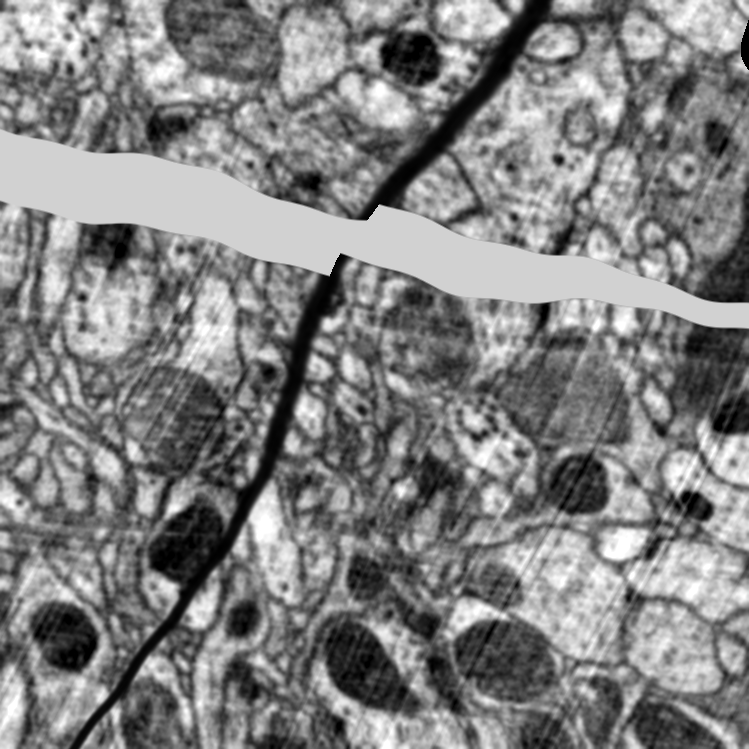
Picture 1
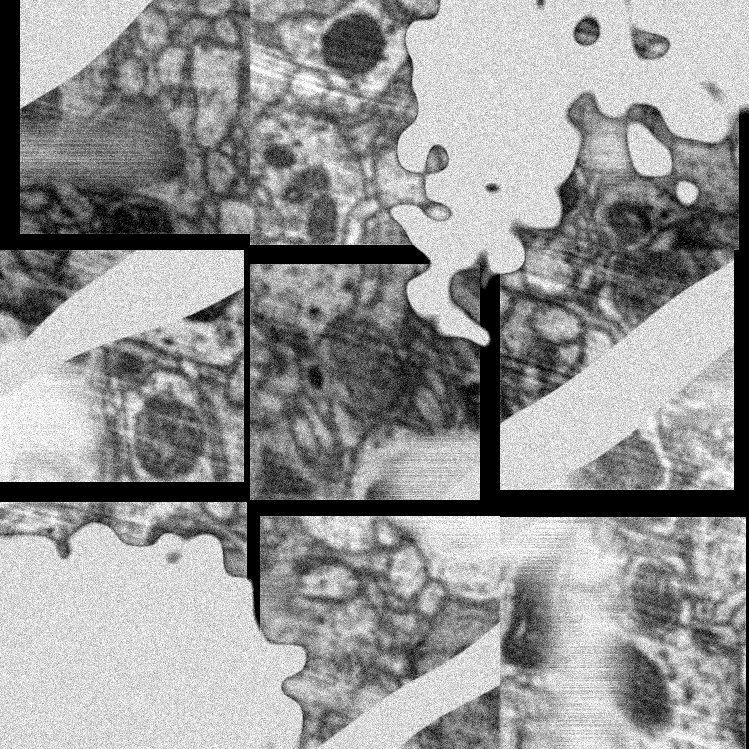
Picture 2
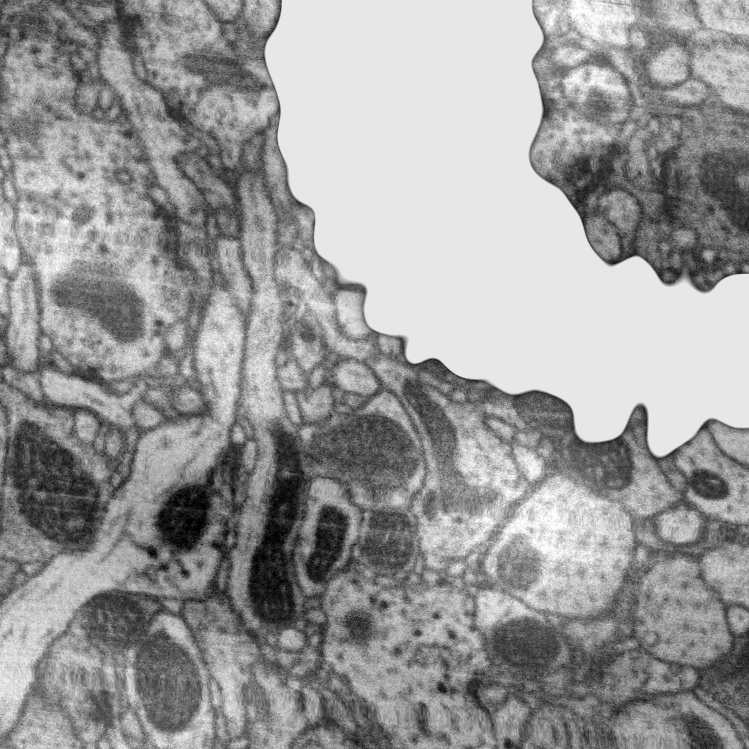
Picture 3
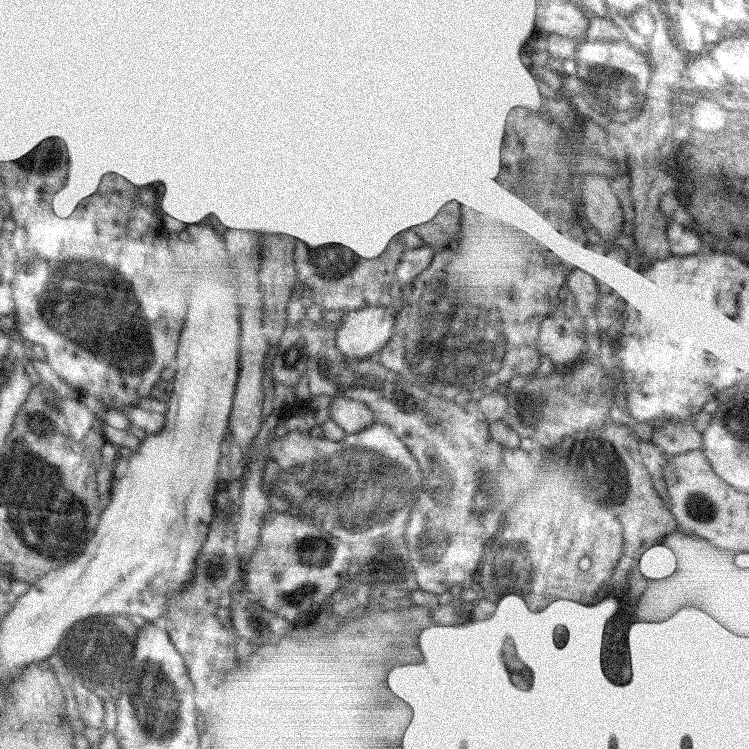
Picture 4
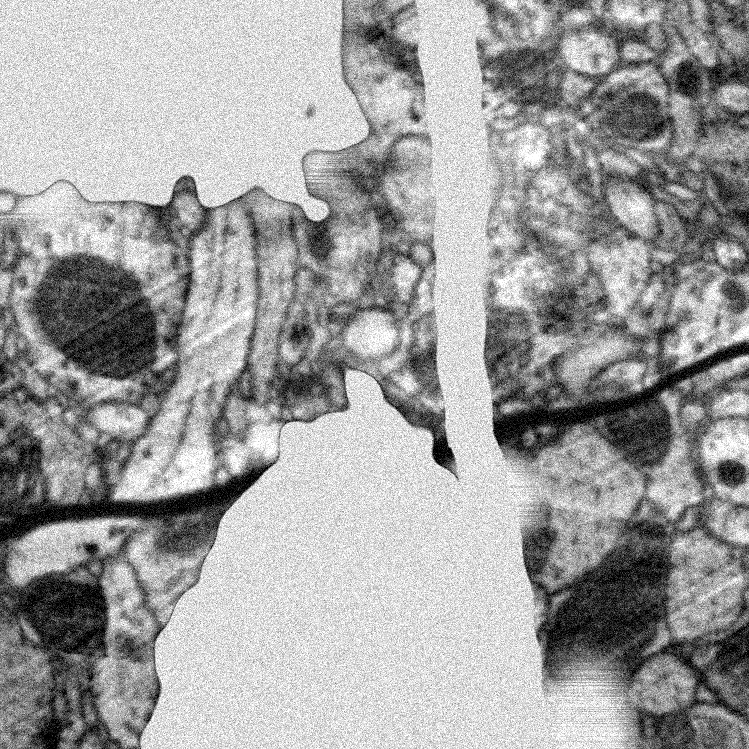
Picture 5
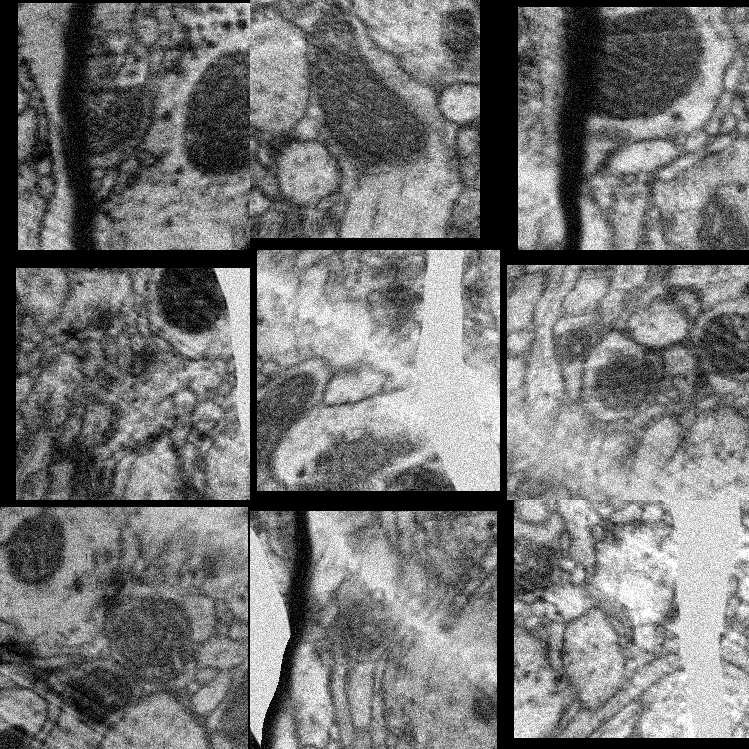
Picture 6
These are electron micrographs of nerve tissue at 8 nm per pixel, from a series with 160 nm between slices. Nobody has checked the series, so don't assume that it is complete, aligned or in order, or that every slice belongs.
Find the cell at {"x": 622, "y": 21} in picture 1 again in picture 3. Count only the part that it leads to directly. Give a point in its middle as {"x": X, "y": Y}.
{"x": 670, "y": 67}

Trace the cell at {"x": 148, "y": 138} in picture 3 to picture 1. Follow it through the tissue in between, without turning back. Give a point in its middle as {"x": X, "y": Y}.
{"x": 181, "y": 421}

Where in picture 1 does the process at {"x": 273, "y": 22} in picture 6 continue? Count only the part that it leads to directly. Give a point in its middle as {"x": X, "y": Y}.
{"x": 672, "y": 649}

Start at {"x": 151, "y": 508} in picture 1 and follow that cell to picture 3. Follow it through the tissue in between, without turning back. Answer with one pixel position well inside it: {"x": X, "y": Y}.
{"x": 63, "y": 390}

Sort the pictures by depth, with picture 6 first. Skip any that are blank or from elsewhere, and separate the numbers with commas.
6, 5, 4, 3, 2, 1

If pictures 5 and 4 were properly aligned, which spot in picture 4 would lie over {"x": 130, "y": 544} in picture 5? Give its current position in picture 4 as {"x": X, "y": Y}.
{"x": 159, "y": 589}

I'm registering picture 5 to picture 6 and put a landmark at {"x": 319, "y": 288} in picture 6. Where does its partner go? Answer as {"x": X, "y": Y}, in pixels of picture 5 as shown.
{"x": 409, "y": 296}

